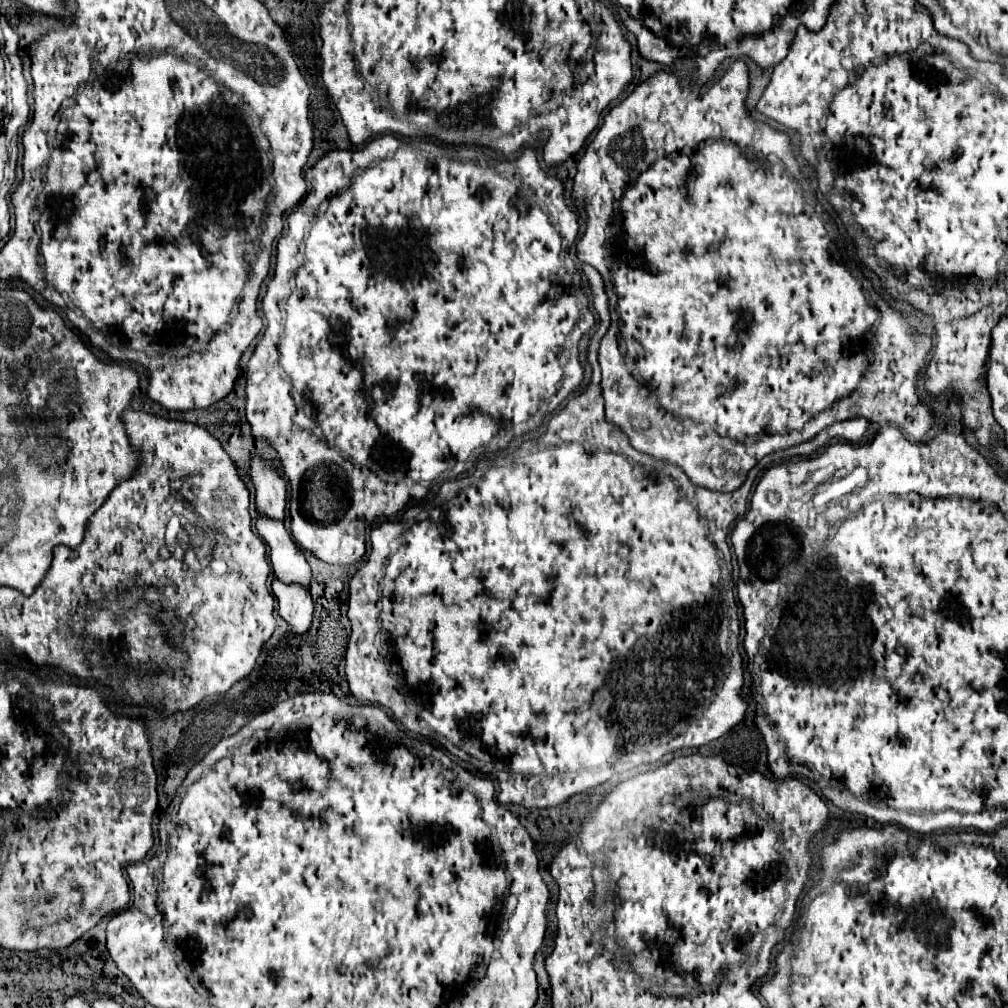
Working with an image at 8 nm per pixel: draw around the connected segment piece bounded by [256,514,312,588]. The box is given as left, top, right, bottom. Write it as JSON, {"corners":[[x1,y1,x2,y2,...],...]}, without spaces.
{"corners":[[256,516,256,530,264,538,270,548,270,564,274,574,288,584,310,586,312,574,310,566,304,558,302,548,292,540,282,520,274,520,270,516]]}

